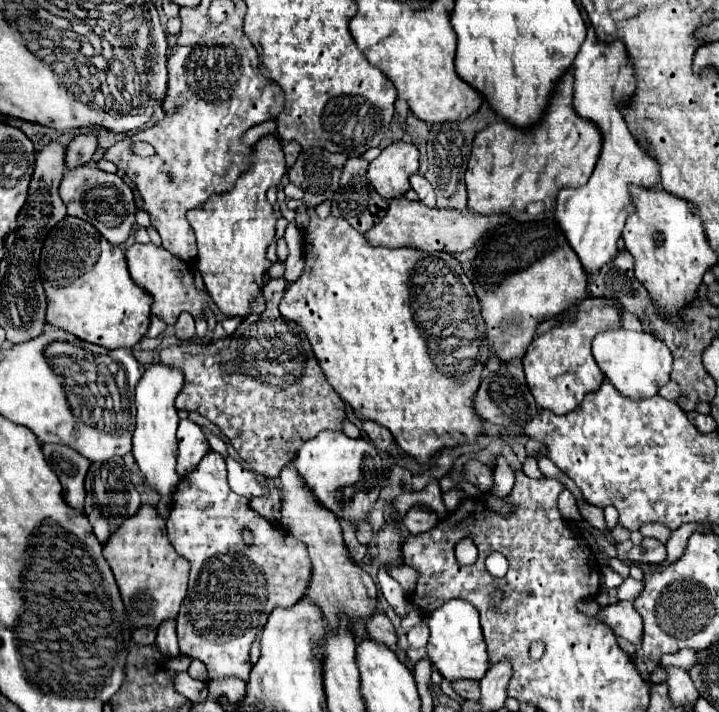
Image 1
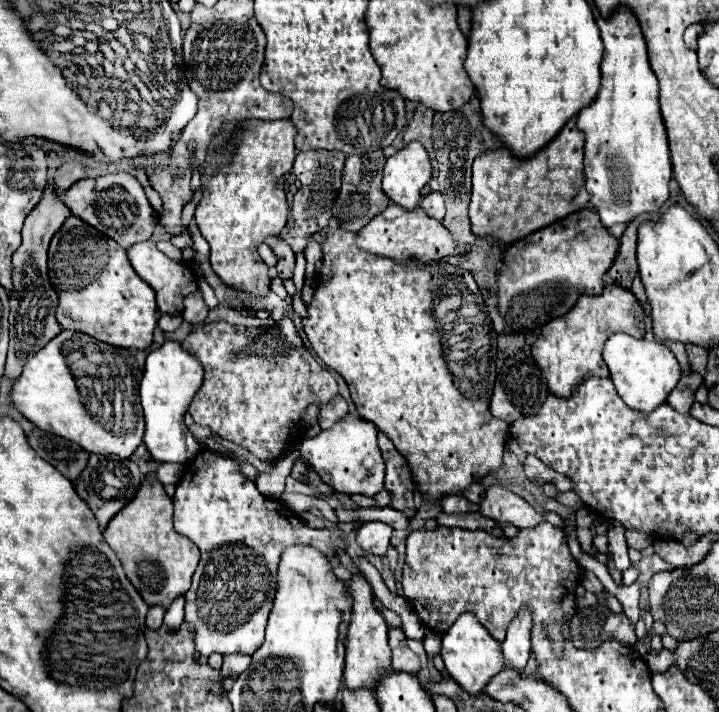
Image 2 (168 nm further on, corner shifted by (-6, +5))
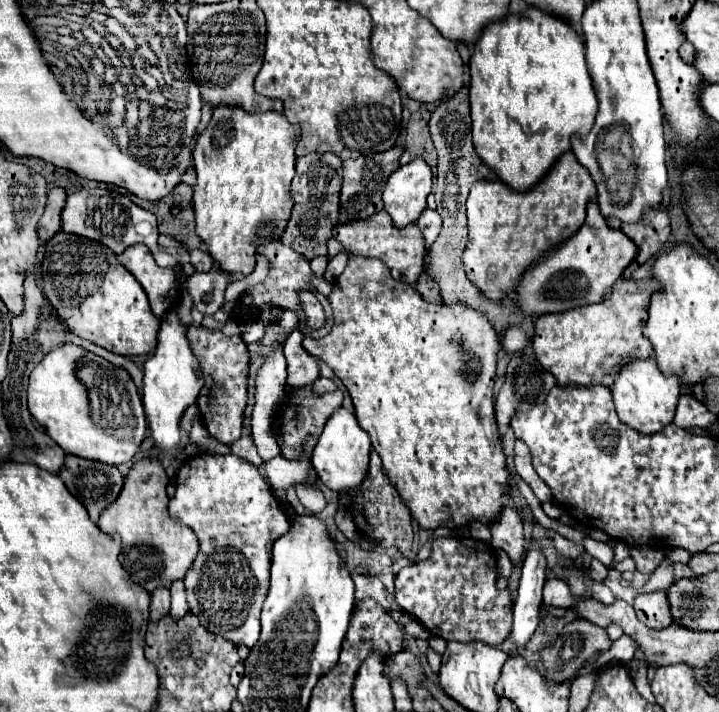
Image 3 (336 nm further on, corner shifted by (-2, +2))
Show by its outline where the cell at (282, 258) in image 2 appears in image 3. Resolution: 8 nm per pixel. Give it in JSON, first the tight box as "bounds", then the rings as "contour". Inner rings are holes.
{"bounds":[234,241,328,339],"contour":[[[272,241],[268,245],[260,245],[256,249],[256,253],[264,255],[270,263],[270,271],[266,275],[266,279],[262,283],[254,285],[254,287],[248,287],[242,295],[240,295],[240,311],[234,315],[234,319],[238,321],[256,321],[258,317],[254,317],[254,311],[256,313],[262,313],[262,309],[272,309],[272,307],[278,307],[278,309],[290,309],[298,315],[298,329],[304,333],[304,337],[314,337],[314,339],[320,339],[324,335],[328,335],[328,325],[322,327],[320,331],[314,331],[310,327],[306,327],[306,317],[304,317],[304,311],[300,307],[300,301],[298,301],[298,291],[302,289],[308,289],[308,291],[316,291],[314,287],[310,287],[310,279],[312,279],[312,269],[310,269],[310,261],[306,257],[300,257],[300,253],[296,253],[292,247],[280,243],[280,241]]]}

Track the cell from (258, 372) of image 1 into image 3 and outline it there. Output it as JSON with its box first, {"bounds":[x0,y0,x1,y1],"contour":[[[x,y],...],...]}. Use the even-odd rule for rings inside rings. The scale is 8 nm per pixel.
{"bounds":[188,327,250,445],"contour":[[[190,327],[188,329],[190,347],[196,355],[196,359],[202,365],[204,373],[204,389],[198,395],[198,407],[202,421],[216,441],[224,445],[232,445],[242,435],[242,413],[248,405],[248,363],[250,353],[240,337],[226,337],[222,331],[210,331],[202,327]]]}

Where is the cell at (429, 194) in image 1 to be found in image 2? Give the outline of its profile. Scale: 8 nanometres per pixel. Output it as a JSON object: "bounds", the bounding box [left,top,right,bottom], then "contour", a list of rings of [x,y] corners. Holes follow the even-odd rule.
{"bounds":[420,190,444,220],"contour":[[[432,190],[428,196],[424,196],[424,200],[422,200],[420,206],[428,212],[428,216],[432,216],[436,220],[444,218],[444,196],[440,192]]]}

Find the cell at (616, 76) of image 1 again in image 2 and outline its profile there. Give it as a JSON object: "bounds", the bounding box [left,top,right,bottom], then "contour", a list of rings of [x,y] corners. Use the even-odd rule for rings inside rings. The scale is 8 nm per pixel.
{"bounds":[576,8,672,228],"contour":[[[618,8],[610,18],[598,18],[596,24],[600,28],[604,42],[604,56],[600,64],[602,86],[596,98],[578,112],[576,124],[586,134],[584,170],[586,170],[586,190],[590,192],[588,204],[598,212],[602,224],[610,228],[620,222],[632,222],[636,216],[644,212],[658,212],[666,204],[670,196],[668,186],[672,180],[672,164],[670,164],[670,150],[666,142],[664,122],[660,118],[658,80],[648,64],[646,42],[640,24],[636,22],[636,16],[626,8]]]}

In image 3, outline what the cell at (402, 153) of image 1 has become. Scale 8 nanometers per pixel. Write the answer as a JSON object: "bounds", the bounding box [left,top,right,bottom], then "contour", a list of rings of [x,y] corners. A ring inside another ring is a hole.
{"bounds":[384,159,432,229],"contour":[[[414,159],[396,169],[384,189],[384,209],[398,229],[416,223],[426,209],[426,197],[432,189],[432,171],[424,159]]]}

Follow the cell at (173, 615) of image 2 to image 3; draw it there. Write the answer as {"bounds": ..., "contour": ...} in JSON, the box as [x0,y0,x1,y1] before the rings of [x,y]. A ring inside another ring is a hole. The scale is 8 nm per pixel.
{"bounds":[170,581,190,619],"contour":[[[176,581],[176,585],[170,587],[170,593],[172,593],[170,615],[172,615],[172,619],[182,619],[190,611],[188,601],[186,601],[186,593],[184,593],[184,581]]]}

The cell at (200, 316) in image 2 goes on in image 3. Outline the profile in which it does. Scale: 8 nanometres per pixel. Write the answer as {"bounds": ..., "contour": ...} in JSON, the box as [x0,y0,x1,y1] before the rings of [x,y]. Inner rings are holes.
{"bounds":[186,269,230,315],"contour":[[[212,269],[208,273],[194,273],[192,277],[188,277],[186,287],[198,311],[202,315],[212,315],[222,307],[228,283],[230,283],[228,273],[224,273],[222,269]]]}

